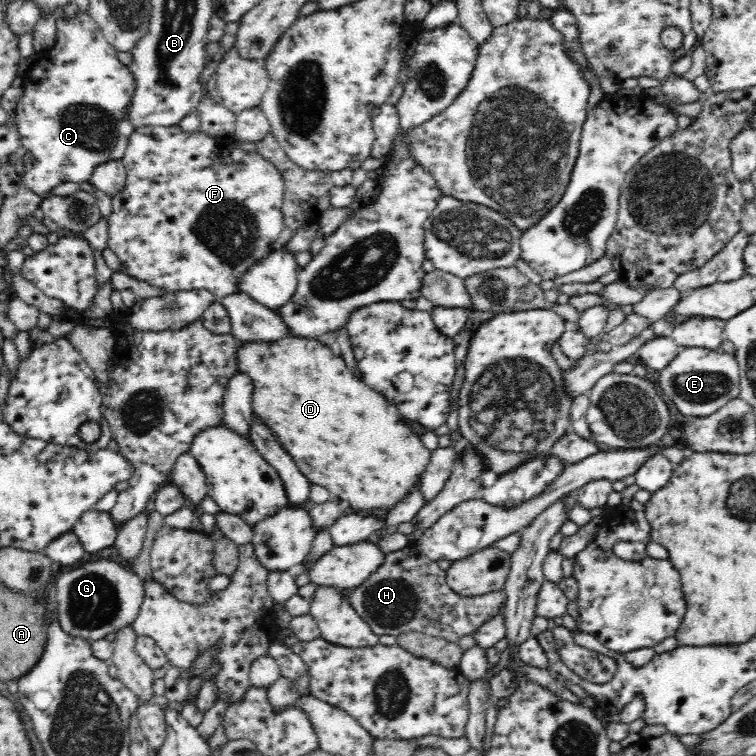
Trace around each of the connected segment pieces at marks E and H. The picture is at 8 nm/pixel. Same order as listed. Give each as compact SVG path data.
M683 347L672 359L669 366L658 371L658 386L662 389L664 400L670 400L676 410L684 416L708 416L723 407L729 400L740 396L739 367L735 355L721 350L710 350L702 347Z
M411 543L398 551L387 554L384 558L384 565L376 570L366 582L350 592L348 603L354 609L354 613L360 619L364 619L370 631L378 638L384 635L398 637L402 634L416 632L458 645L462 638L473 635L486 622L494 620L501 614L507 602L507 595L505 589L502 588L480 596L463 597L449 588L445 578L446 572L438 567L438 563Z

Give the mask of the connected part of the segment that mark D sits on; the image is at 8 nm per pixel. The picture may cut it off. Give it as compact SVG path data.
M290 336L280 340L243 342L235 350L236 367L239 369L237 373L246 375L252 381L251 402L254 416L260 420L260 424L264 424L278 440L278 444L282 446L286 452L292 456L292 460L298 464L298 470L311 482L324 486L333 498L341 499L348 502L353 507L360 509L390 509L396 503L410 492L410 489L416 482L418 476L424 472L426 465L430 460L430 450L426 449L420 443L419 436L416 435L405 423L395 404L388 402L388 399L376 392L372 387L366 386L361 379L346 366L344 358L340 354L335 354L330 345L315 338Z

